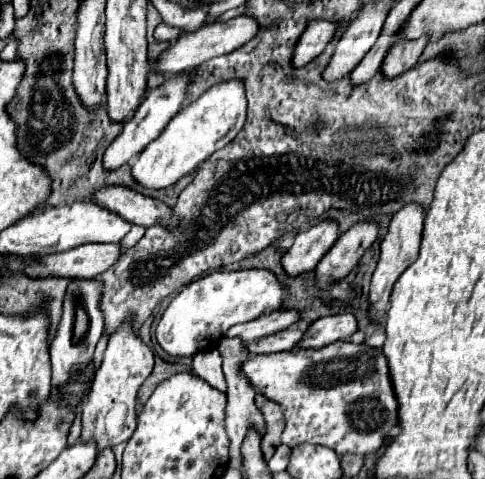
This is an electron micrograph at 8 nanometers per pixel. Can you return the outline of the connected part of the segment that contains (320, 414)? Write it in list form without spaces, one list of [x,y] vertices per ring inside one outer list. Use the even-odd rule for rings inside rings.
[[[336,341],[322,349],[292,349],[272,355],[254,355],[244,361],[242,373],[252,381],[258,393],[280,405],[286,419],[282,443],[288,447],[316,443],[334,449],[340,457],[348,453],[368,455],[376,453],[388,433],[398,427],[398,401],[390,383],[388,363],[380,349]]]

